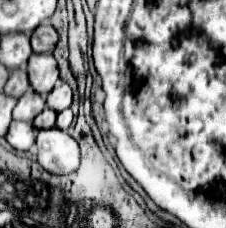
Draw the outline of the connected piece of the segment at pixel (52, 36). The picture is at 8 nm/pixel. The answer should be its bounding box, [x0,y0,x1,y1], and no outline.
[32,20,58,54]

